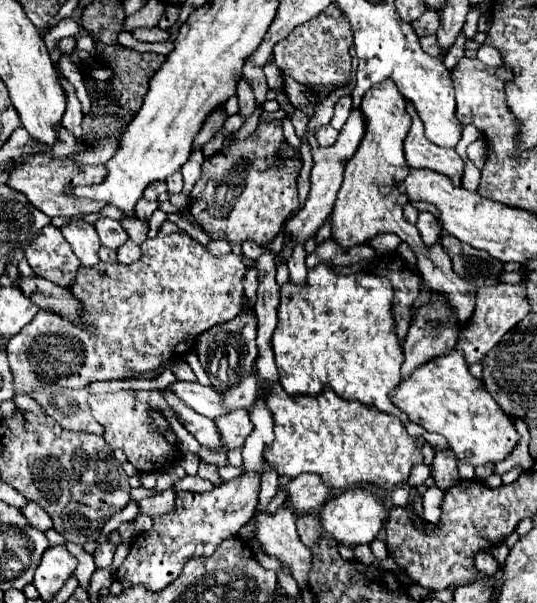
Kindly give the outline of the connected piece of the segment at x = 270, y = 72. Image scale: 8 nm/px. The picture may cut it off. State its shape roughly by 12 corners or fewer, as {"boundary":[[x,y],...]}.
{"boundary":[[275,63],[263,67],[268,87],[279,88],[283,74]]}

